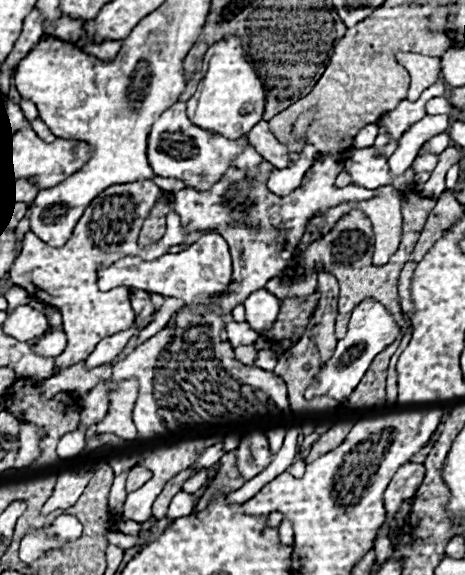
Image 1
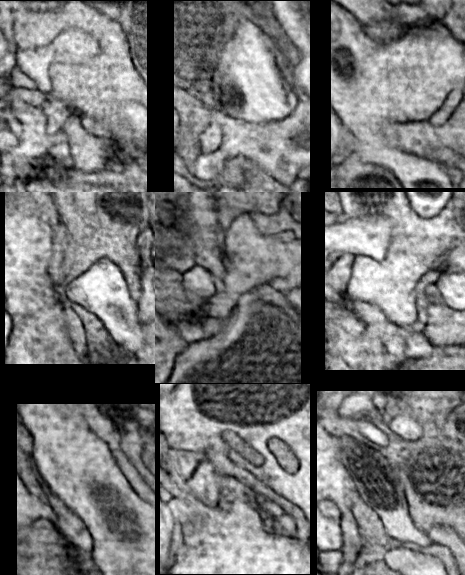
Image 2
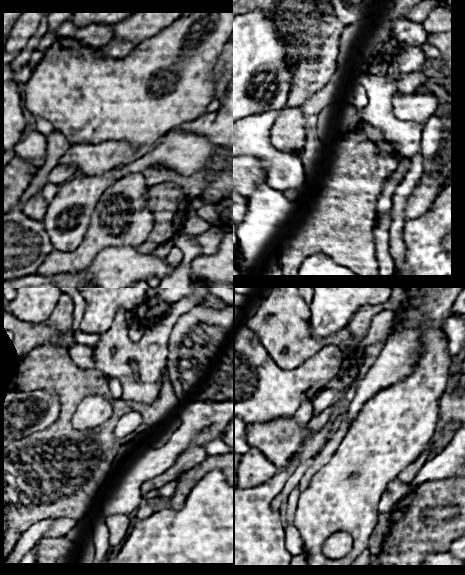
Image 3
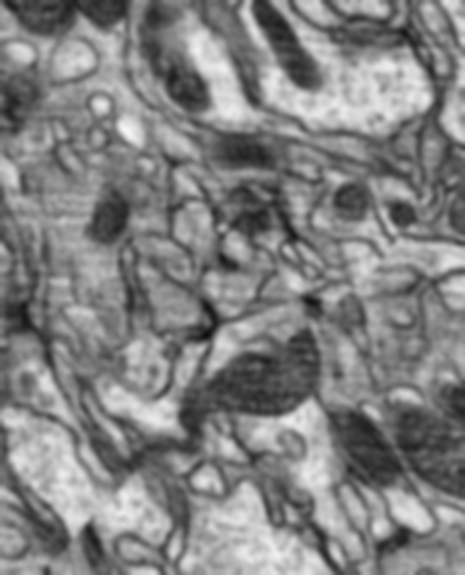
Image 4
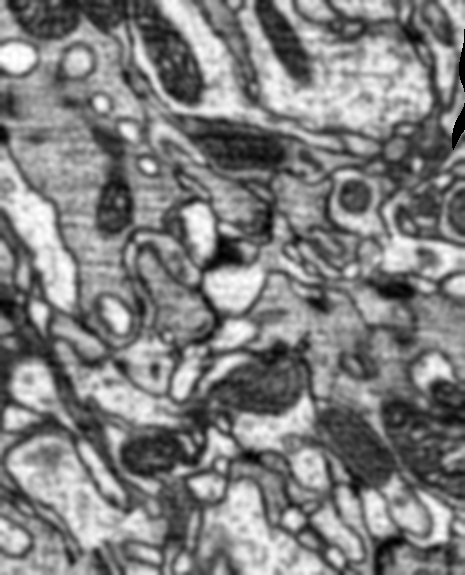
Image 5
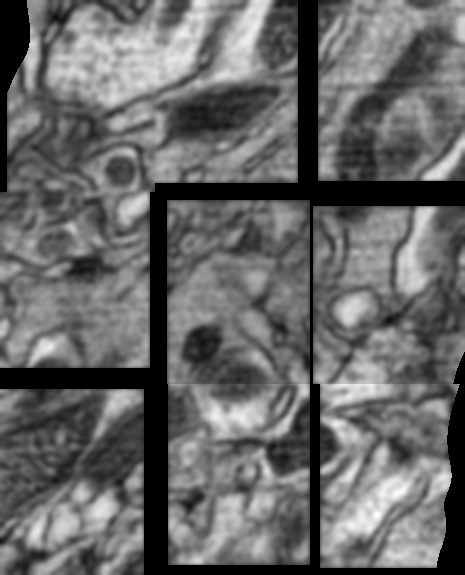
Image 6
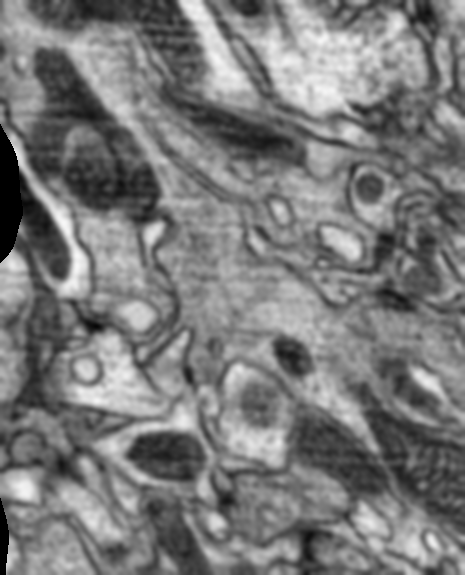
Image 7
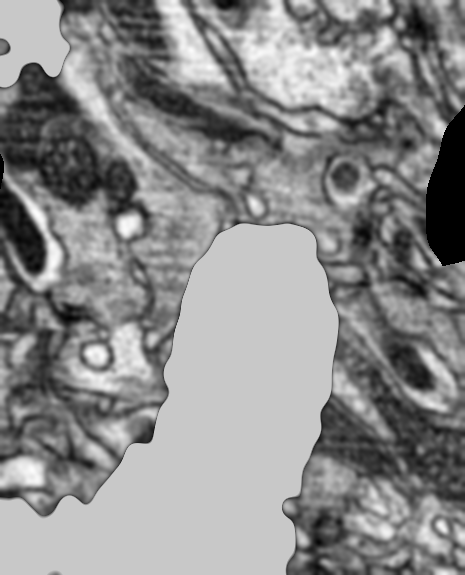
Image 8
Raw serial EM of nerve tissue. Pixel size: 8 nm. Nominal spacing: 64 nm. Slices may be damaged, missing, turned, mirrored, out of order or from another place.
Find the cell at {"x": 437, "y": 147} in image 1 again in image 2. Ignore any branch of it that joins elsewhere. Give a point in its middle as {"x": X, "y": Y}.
{"x": 9, "y": 118}

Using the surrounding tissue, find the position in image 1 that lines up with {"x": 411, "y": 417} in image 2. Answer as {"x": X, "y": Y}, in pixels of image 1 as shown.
{"x": 63, "y": 431}

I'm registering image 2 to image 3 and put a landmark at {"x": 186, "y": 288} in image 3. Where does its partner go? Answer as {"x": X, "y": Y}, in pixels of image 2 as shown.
{"x": 280, "y": 296}

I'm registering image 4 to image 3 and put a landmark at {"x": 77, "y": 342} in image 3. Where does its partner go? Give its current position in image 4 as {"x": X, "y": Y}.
{"x": 418, "y": 334}

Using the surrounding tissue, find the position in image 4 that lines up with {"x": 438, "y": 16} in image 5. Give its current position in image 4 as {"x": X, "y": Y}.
{"x": 436, "y": 16}

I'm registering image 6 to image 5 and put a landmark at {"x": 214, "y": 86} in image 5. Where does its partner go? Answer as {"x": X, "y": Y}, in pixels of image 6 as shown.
{"x": 241, "y": 56}

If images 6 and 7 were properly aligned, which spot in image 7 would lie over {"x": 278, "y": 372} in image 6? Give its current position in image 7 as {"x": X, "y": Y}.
{"x": 217, "y": 385}

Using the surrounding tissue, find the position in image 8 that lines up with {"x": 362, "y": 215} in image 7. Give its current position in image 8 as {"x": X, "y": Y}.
{"x": 337, "y": 207}

